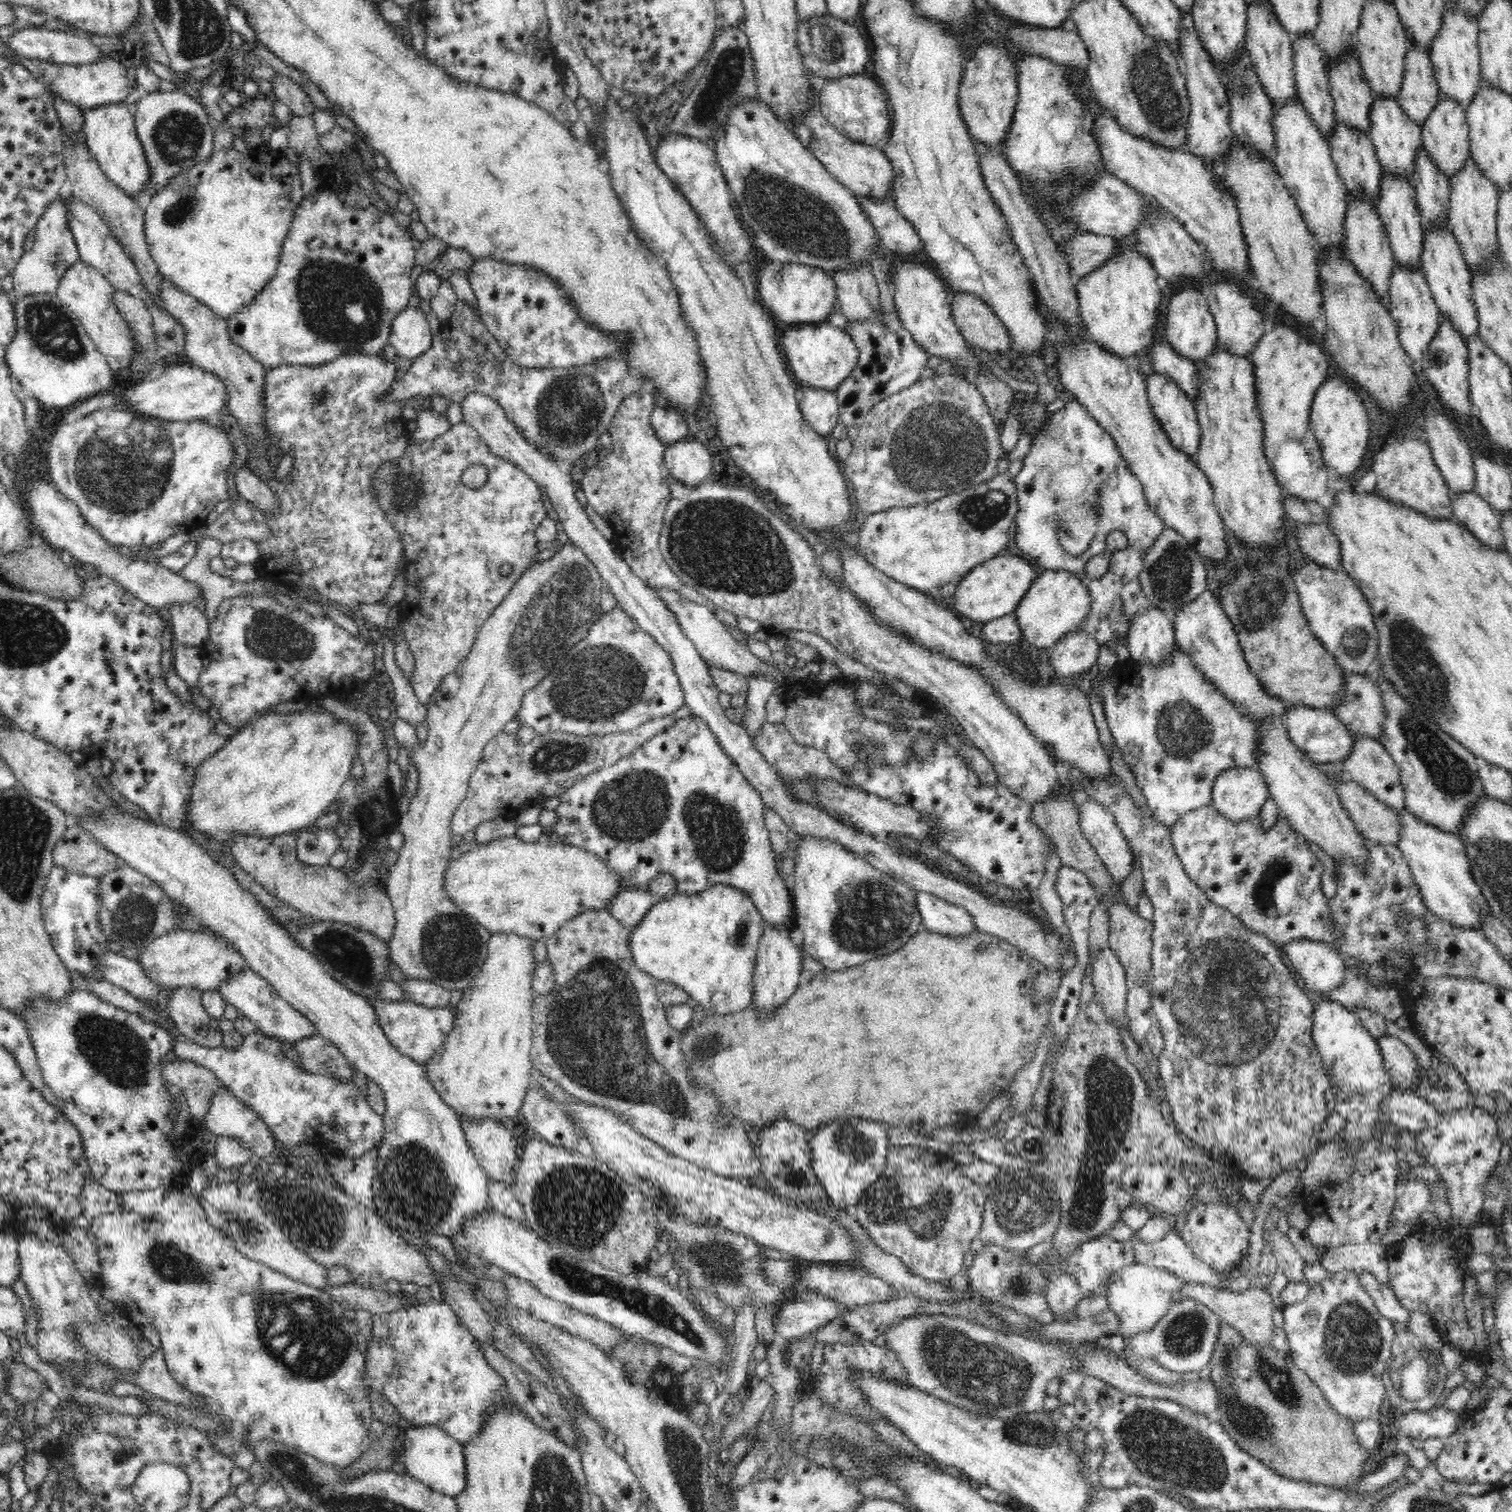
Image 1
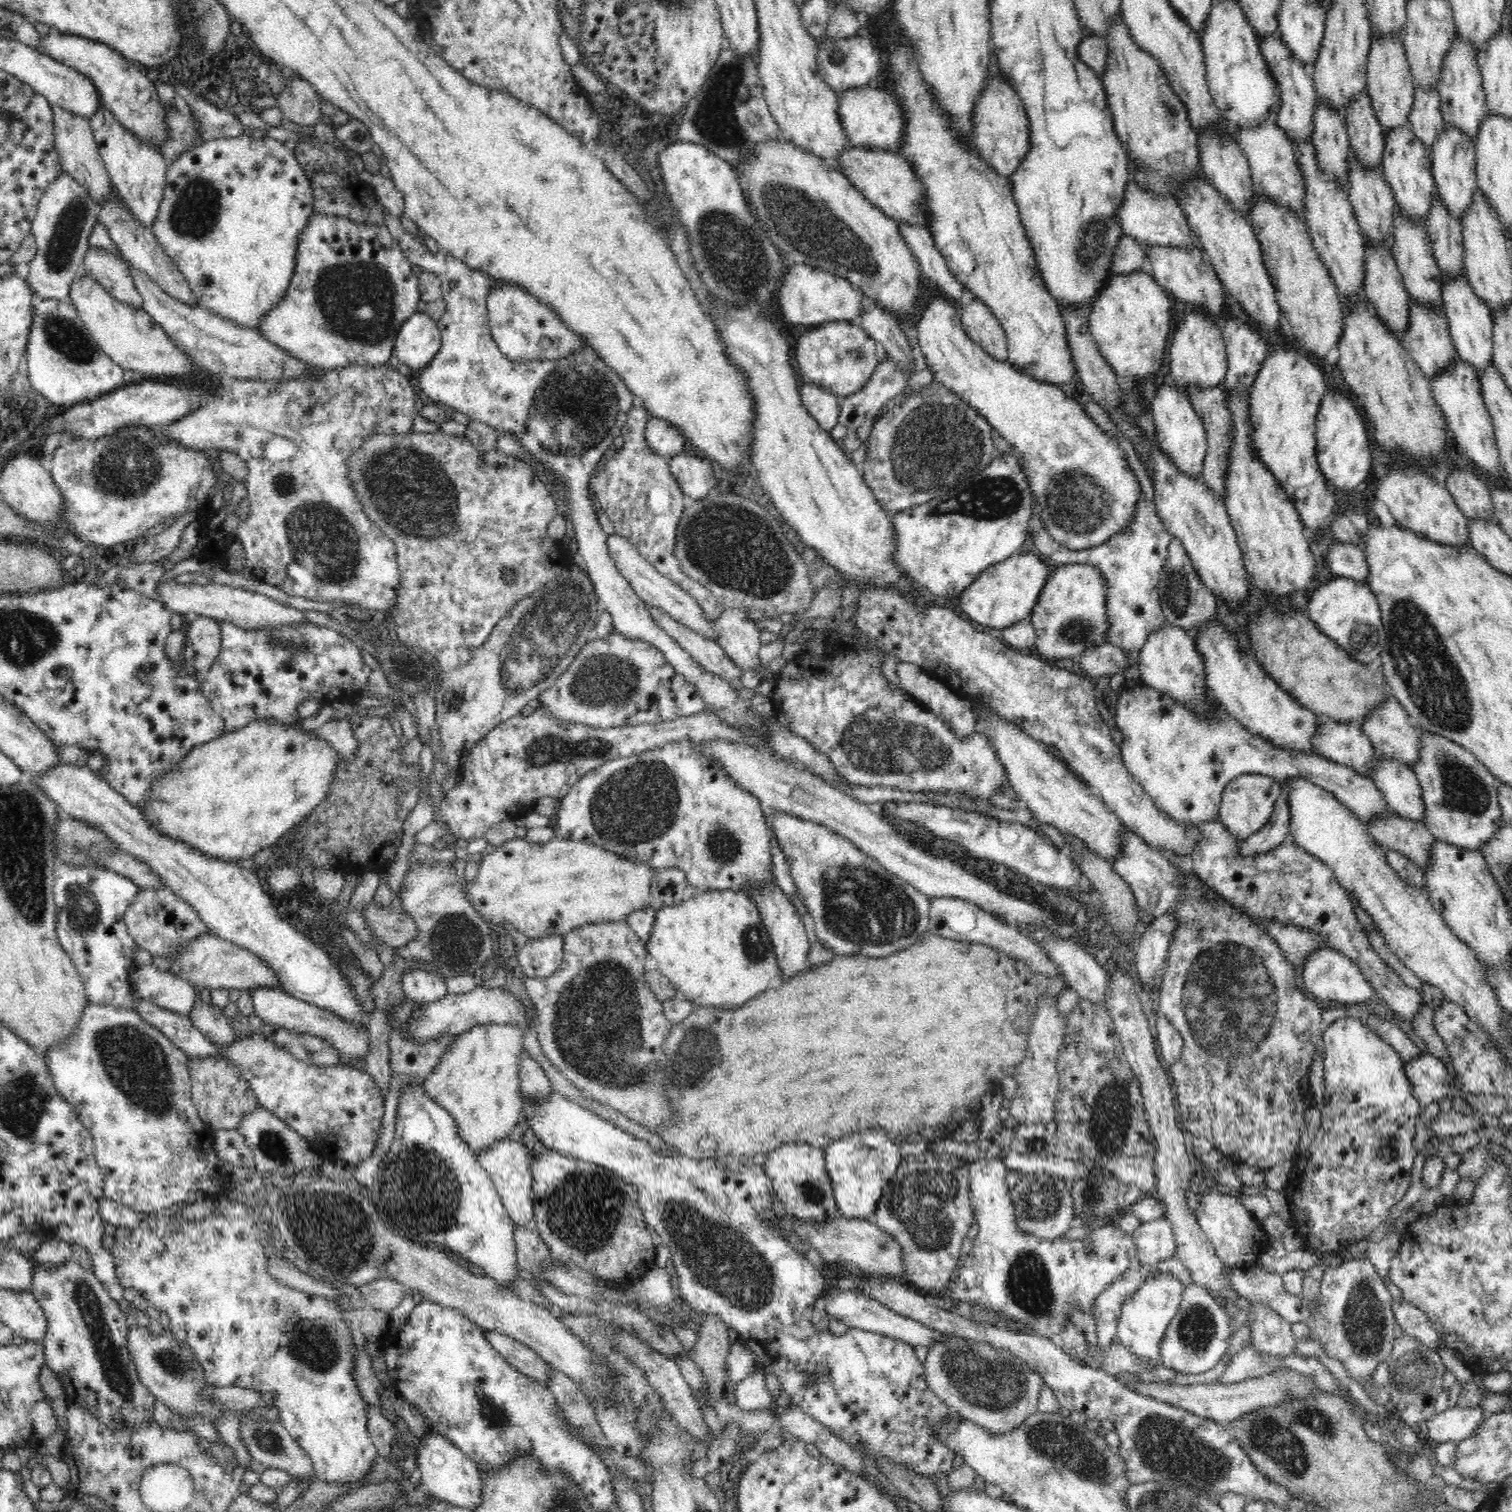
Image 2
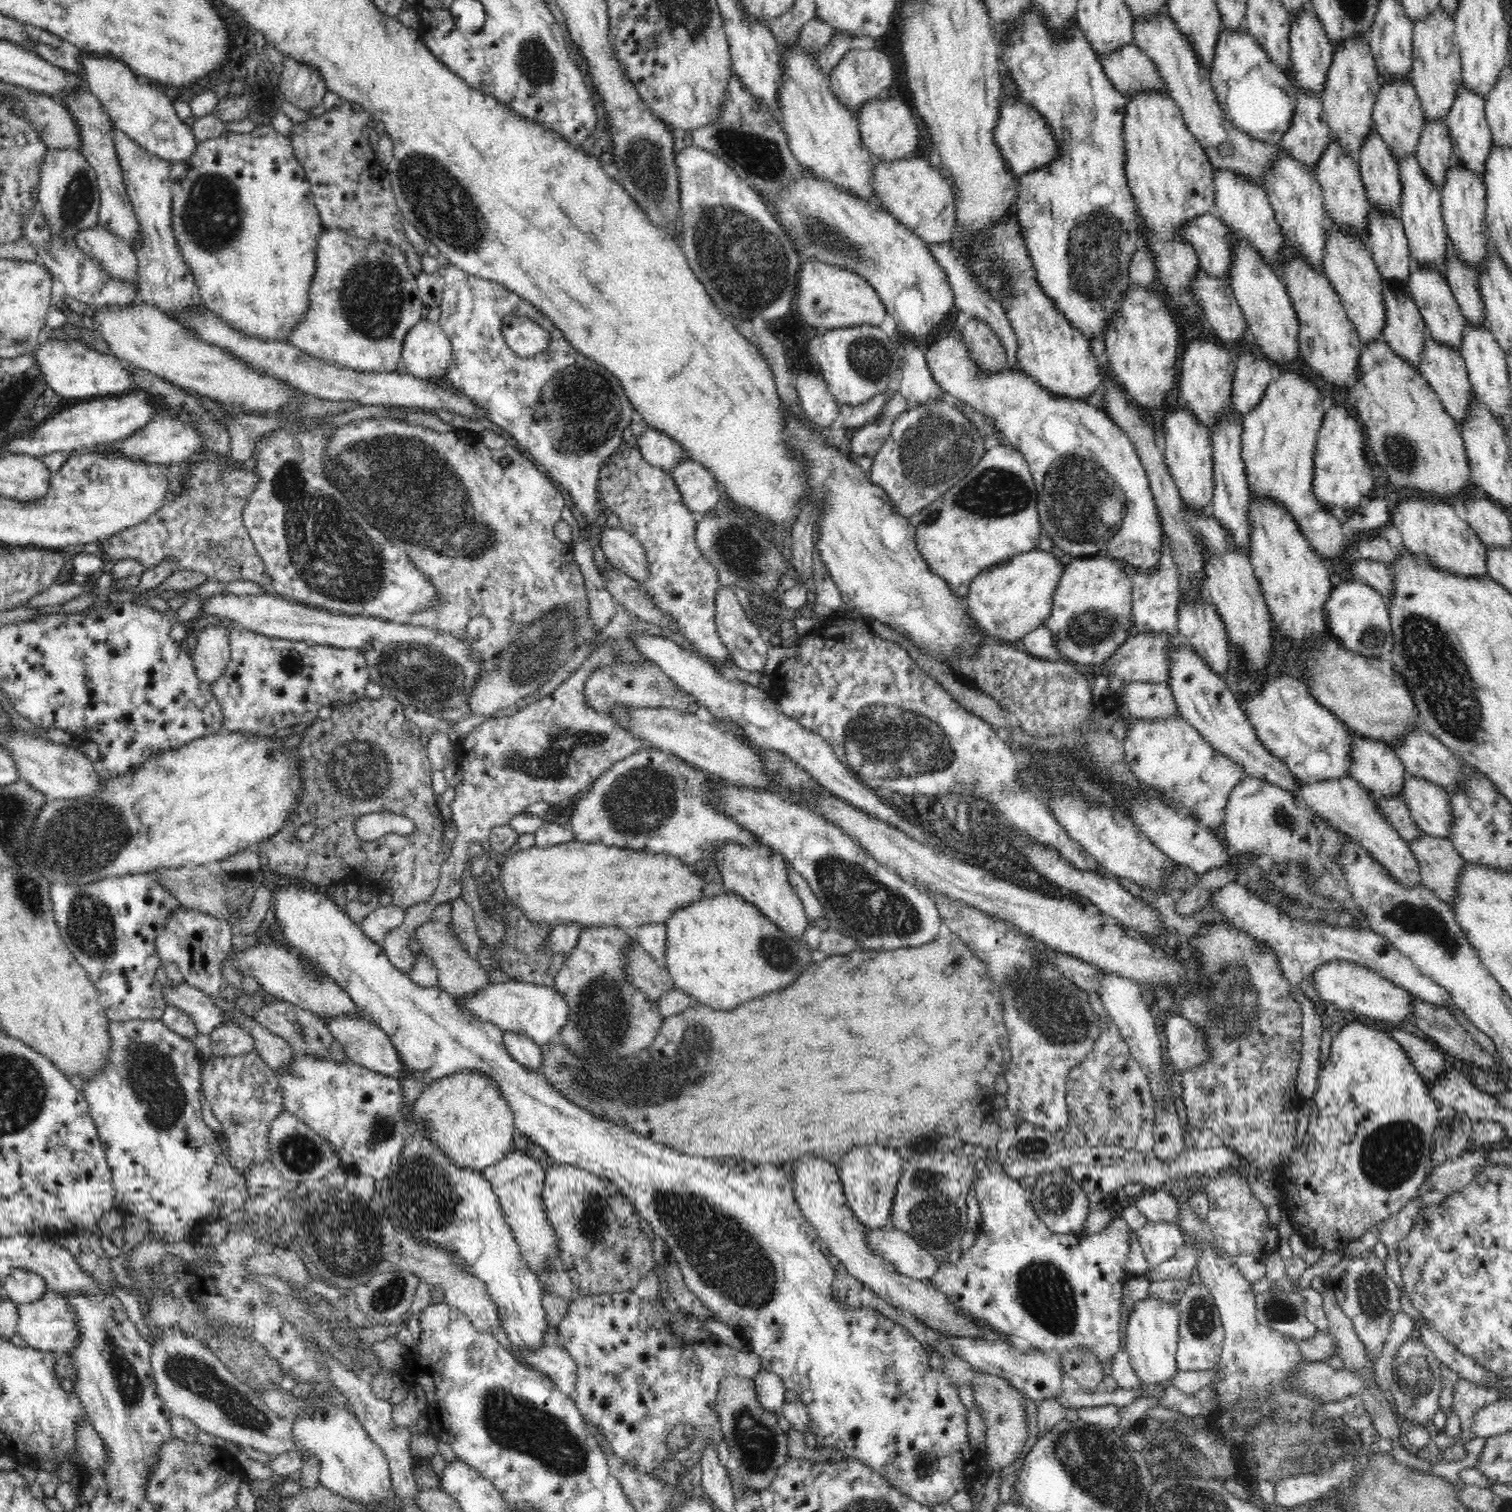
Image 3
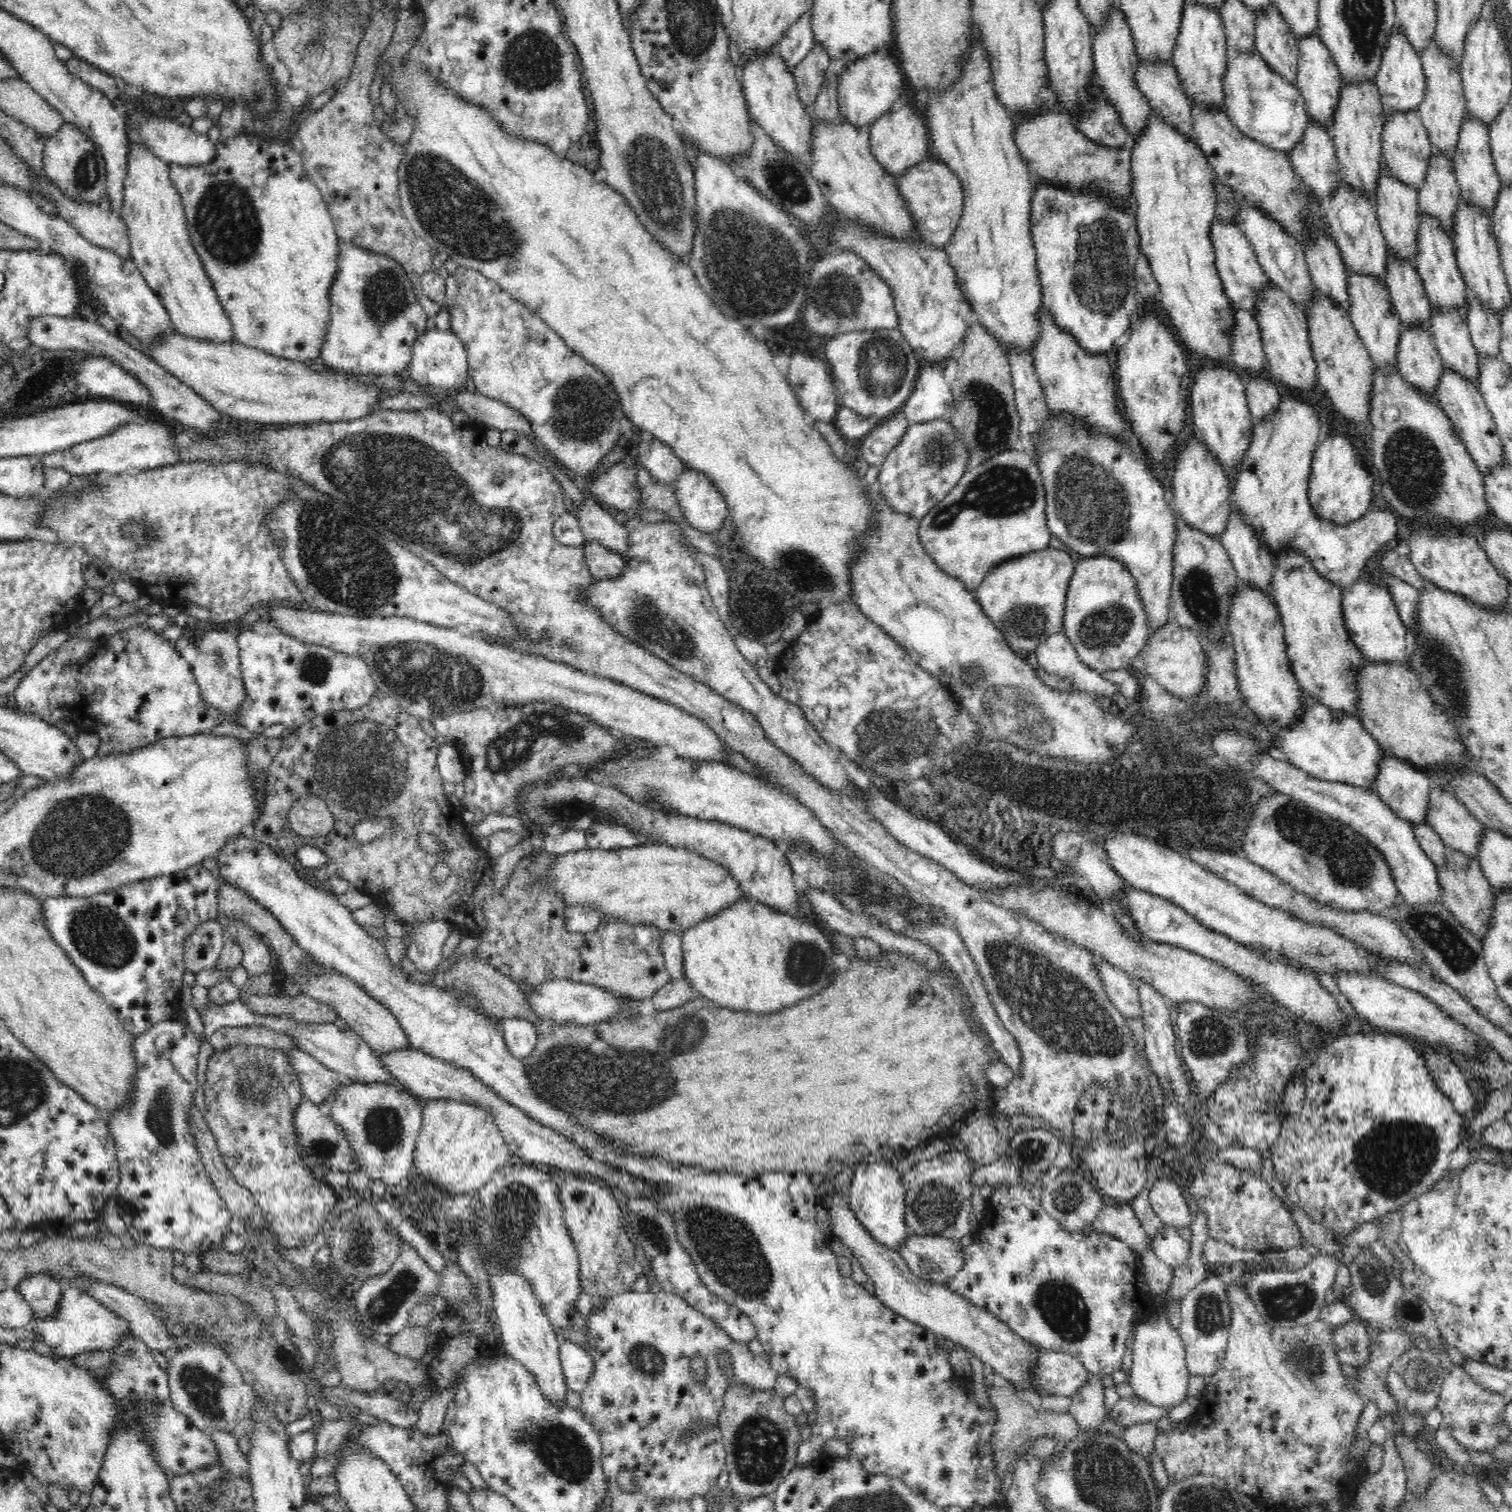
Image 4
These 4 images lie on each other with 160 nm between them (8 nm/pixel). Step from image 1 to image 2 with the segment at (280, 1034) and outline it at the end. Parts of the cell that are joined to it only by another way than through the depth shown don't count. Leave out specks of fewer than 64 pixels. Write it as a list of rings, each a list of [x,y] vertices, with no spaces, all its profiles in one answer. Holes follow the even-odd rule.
[[[260,987],[250,989],[252,1003],[254,1003],[254,1013],[259,1016],[264,1024],[277,1026],[277,1028],[287,1028],[296,1032],[304,1032],[312,1036],[323,1038],[328,1041],[342,1057],[351,1057],[355,1061],[359,1058],[364,1060],[369,1053],[369,1032],[364,1024],[353,1024],[344,1022],[337,1014],[332,1014],[329,1010],[314,1007],[312,1004],[304,1003],[302,1000],[294,999],[279,988]]]

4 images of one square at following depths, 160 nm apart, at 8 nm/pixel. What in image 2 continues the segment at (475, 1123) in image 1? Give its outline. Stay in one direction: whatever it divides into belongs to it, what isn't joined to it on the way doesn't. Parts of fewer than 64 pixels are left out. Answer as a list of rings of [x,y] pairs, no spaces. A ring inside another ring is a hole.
[[[502,1138],[488,1148],[480,1150],[477,1157],[482,1168],[491,1176],[495,1189],[498,1191],[513,1223],[524,1225],[526,1229],[538,1233],[533,1213],[532,1158],[528,1154],[528,1149],[512,1138]]]

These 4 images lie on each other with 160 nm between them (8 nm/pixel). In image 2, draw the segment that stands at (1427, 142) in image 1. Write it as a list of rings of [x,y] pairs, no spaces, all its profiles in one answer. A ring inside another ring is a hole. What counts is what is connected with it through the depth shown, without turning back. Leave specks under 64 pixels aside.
[[[1446,124],[1429,151],[1438,195],[1450,214],[1461,220],[1465,210],[1470,206],[1474,193],[1480,191],[1477,182],[1475,143],[1462,129]]]

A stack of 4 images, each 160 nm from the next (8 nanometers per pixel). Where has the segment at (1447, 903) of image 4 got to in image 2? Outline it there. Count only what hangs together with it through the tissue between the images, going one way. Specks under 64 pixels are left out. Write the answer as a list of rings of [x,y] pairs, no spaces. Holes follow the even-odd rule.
[[[1390,813],[1387,817],[1370,819],[1367,824],[1371,837],[1379,845],[1401,852],[1426,874],[1426,868],[1430,866],[1431,844],[1436,838],[1423,821]]]

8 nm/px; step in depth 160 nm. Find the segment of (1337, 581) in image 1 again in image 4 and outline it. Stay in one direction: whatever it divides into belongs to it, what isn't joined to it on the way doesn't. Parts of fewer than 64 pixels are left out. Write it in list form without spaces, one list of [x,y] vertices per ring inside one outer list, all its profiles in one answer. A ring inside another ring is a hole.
[[[1358,580],[1351,587],[1346,587],[1341,589],[1341,591],[1343,619],[1345,620],[1347,631],[1350,633],[1350,638],[1358,651],[1362,653],[1362,657],[1366,661],[1372,662],[1406,664],[1409,653],[1408,631],[1401,622],[1397,606],[1394,604],[1389,590],[1382,584],[1372,584],[1365,580]]]

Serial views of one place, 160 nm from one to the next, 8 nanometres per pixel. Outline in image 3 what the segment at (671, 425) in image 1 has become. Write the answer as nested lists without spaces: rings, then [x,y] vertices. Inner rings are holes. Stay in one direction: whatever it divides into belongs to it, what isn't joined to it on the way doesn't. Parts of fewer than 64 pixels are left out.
[[[648,425],[637,440],[636,451],[641,454],[643,460],[666,472],[670,472],[686,458],[684,448],[656,427]]]

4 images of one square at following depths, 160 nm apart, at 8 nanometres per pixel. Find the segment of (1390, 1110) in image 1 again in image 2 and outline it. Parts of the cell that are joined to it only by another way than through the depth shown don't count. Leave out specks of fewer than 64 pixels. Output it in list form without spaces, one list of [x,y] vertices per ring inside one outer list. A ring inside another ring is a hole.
[[[1454,1110],[1440,1113],[1430,1121],[1430,1132],[1441,1138],[1451,1138],[1457,1134],[1468,1134],[1480,1130],[1484,1126],[1479,1115],[1471,1117]]]

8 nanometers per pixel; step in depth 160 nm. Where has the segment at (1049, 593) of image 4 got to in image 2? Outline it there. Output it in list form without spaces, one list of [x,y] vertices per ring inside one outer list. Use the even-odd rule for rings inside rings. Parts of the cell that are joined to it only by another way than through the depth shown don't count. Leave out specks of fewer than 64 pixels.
[[[1018,552],[1002,562],[983,570],[968,588],[964,589],[958,601],[966,616],[982,628],[1003,629],[1019,623],[1031,615],[1047,576],[1052,572],[1033,553]]]

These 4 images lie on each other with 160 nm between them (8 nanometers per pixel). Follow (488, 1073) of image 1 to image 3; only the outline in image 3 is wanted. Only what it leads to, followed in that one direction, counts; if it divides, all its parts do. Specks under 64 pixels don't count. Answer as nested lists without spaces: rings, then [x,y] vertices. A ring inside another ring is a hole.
[[[478,1071],[455,1072],[432,1081],[414,1104],[413,1123],[429,1142],[438,1145],[452,1163],[462,1168],[483,1170],[496,1164],[514,1148],[514,1112],[496,1083]]]

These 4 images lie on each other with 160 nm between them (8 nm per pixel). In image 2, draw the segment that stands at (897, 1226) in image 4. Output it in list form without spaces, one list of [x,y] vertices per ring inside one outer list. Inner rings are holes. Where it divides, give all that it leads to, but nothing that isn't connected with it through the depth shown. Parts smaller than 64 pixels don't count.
[[[880,1128],[878,1132],[852,1132],[850,1136],[842,1136],[823,1149],[825,1169],[830,1175],[840,1214],[849,1219],[866,1219],[873,1215],[882,1192],[898,1170],[901,1161],[898,1147]]]

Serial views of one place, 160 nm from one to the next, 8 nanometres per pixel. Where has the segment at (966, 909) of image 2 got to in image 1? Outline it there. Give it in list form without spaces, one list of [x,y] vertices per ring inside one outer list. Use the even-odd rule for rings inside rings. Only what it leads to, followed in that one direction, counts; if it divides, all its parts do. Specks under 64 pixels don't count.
[[[918,891],[916,906],[925,930],[944,936],[968,936],[979,931],[973,916],[965,908],[949,904],[932,894]]]

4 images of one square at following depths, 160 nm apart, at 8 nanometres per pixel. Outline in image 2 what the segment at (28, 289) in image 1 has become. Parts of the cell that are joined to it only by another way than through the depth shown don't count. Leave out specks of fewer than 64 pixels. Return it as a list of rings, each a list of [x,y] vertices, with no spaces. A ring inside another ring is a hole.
[[[66,171],[58,174],[46,188],[31,224],[37,251],[28,263],[27,285],[35,296],[70,301],[70,285],[82,272],[84,256],[89,248],[89,234],[94,223],[98,221],[99,212],[99,205],[90,198],[86,188]]]

